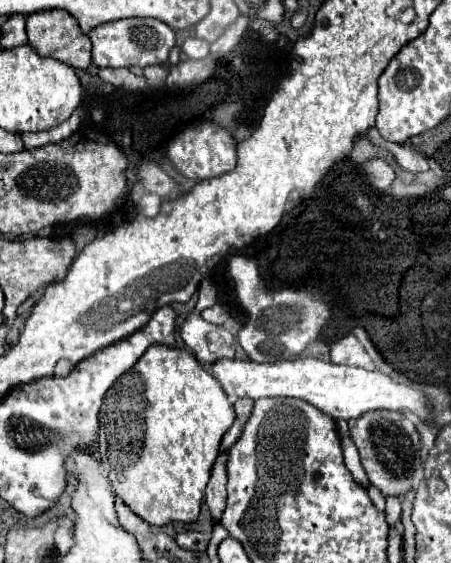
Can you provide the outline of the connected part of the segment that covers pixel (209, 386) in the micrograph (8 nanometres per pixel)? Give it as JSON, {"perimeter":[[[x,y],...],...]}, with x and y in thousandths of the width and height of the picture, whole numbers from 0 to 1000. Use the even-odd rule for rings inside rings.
{"perimeter":[[[368,615],[328,618],[324,629],[244,686],[222,725],[217,799],[222,810],[239,813],[239,849],[253,877],[271,885],[297,913],[346,938],[377,927],[435,927],[488,785],[514,760],[519,742],[519,721],[483,675],[421,625]]]}

